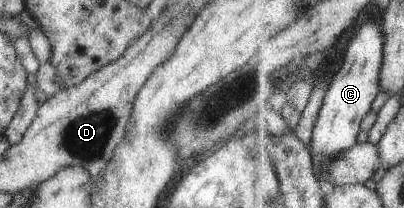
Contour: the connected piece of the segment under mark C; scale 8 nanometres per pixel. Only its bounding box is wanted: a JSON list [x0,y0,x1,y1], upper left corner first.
[310,16,385,170]

